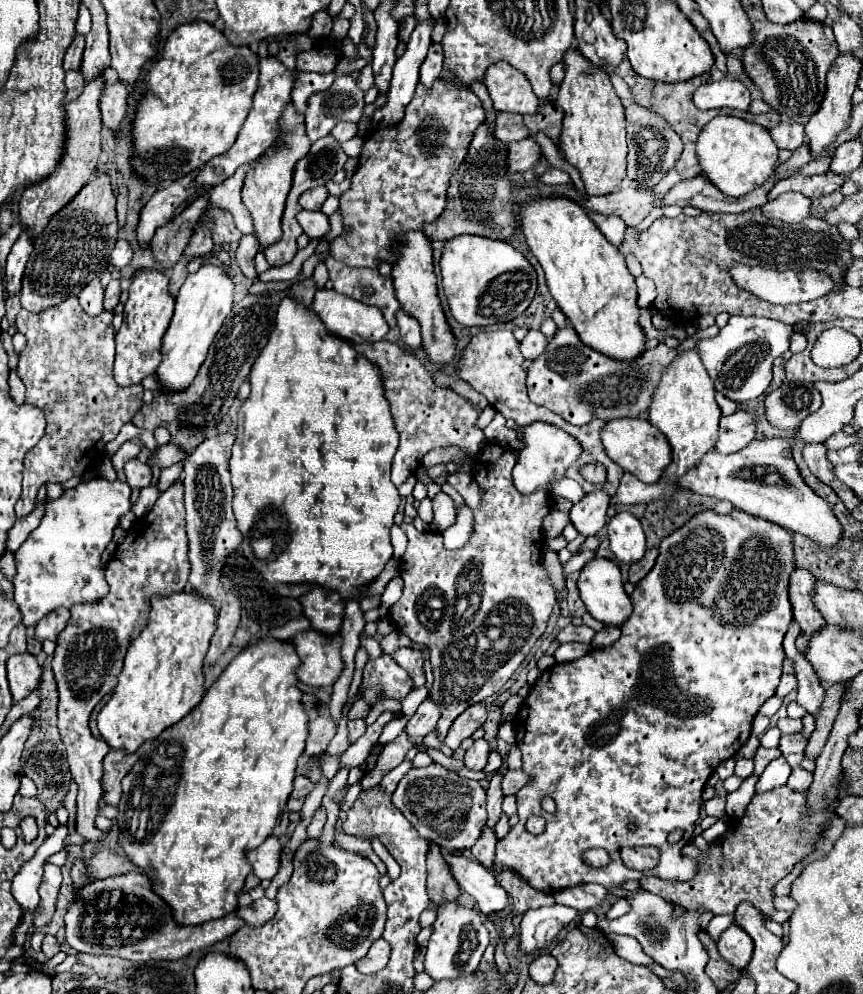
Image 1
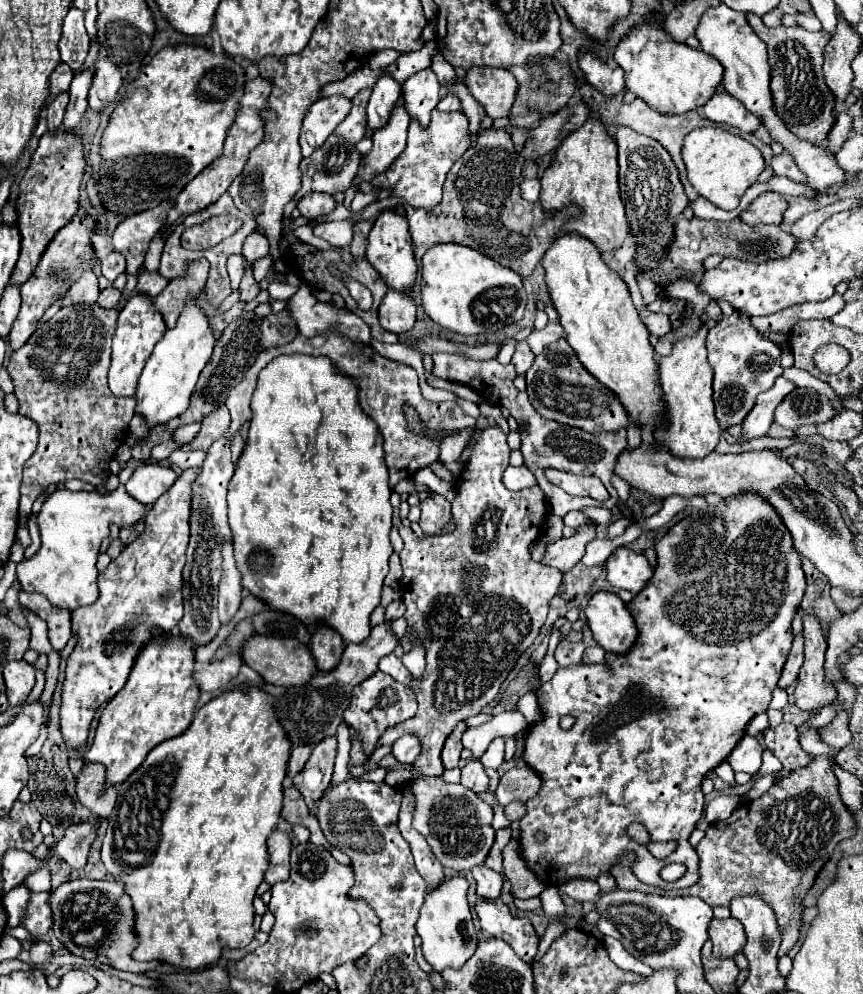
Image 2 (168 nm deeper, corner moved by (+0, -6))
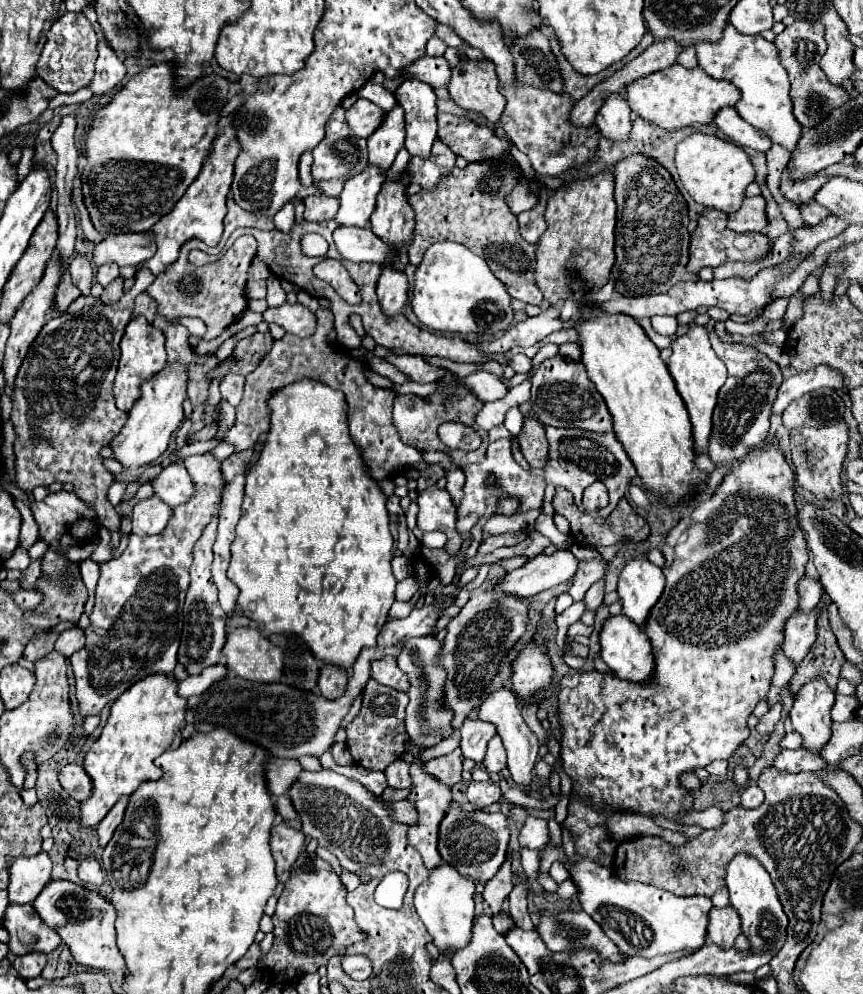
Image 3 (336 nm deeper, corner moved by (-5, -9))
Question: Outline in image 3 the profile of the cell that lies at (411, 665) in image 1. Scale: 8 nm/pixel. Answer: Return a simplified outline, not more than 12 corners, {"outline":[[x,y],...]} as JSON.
{"outline":[[395,658],[371,664],[371,678],[395,690],[409,690],[409,676]]}

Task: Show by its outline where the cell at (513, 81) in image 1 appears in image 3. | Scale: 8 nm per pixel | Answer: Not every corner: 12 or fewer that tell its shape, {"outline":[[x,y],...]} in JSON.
{"outline":[[459,62],[449,94],[457,106],[485,114],[505,110],[495,66]]}

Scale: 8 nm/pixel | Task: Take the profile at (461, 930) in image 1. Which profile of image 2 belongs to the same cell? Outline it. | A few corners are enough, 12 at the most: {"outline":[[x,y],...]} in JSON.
{"outline":[[460,875],[430,889],[416,931],[438,973],[476,951]]}

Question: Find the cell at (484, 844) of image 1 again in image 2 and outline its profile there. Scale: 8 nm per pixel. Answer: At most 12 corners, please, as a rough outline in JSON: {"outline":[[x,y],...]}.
{"outline":[[486,865],[472,869],[478,897],[500,897],[502,877]]}

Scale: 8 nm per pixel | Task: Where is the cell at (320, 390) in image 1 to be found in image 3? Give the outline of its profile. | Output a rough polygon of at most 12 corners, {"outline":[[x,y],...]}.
{"outline":[[311,378],[269,396],[227,576],[351,664],[395,602],[387,496]]}

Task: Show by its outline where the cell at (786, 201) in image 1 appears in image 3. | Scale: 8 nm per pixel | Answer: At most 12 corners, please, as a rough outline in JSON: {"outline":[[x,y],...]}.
{"outline":[[745,198],[729,216],[733,232],[765,232],[765,198]]}

